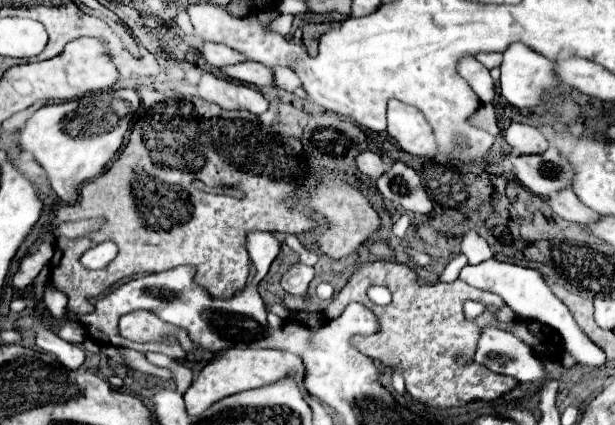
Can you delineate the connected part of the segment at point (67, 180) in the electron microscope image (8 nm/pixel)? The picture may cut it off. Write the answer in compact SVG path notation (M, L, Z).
M130 88L102 90L72 102L46 104L28 118L26 126L18 132L16 142L20 150L30 152L44 168L48 182L61 202L73 204L82 182L98 176L122 146L130 116L138 104L140 96Z

